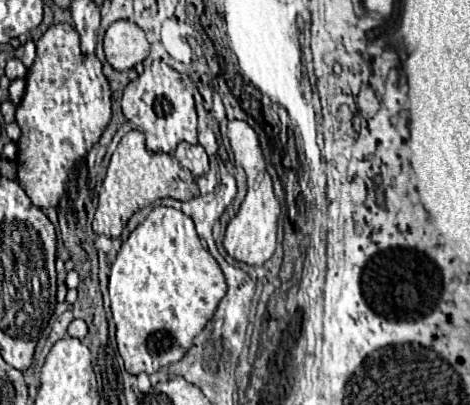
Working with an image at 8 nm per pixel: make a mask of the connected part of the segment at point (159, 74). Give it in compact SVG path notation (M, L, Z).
M155 60L147 72L137 76L123 90L121 108L129 124L141 130L147 138L147 148L153 152L173 154L181 140L197 144L197 112L193 104L191 80L161 60Z

